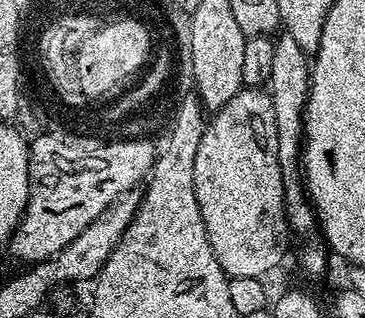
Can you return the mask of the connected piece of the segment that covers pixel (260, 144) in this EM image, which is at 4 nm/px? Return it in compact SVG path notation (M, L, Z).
M244 87L240 89L225 107L221 107L206 122L206 129L201 137L200 146L197 149L197 159L193 159L193 171L195 172L195 190L197 191L197 203L201 207L201 219L205 223L205 231L209 235L209 243L228 274L237 277L266 278L266 273L271 273L283 261L287 253L287 237L289 238L289 226L287 223L287 204L283 202L283 176L281 175L281 163L277 159L277 124L274 119L271 94L263 87Z

